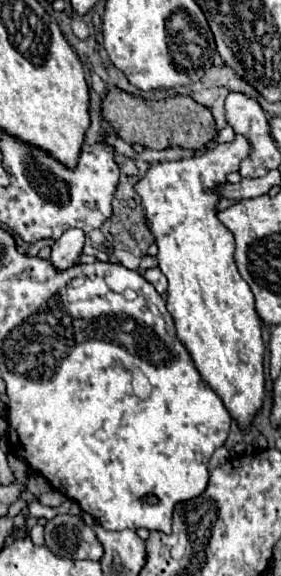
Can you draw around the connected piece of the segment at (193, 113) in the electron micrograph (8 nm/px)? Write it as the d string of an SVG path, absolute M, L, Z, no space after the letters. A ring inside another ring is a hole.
M111 89L103 99L103 119L109 121L117 135L127 143L141 143L149 149L205 149L211 141L217 139L217 125L211 111L199 105L195 99L181 95L149 101L119 89Z

